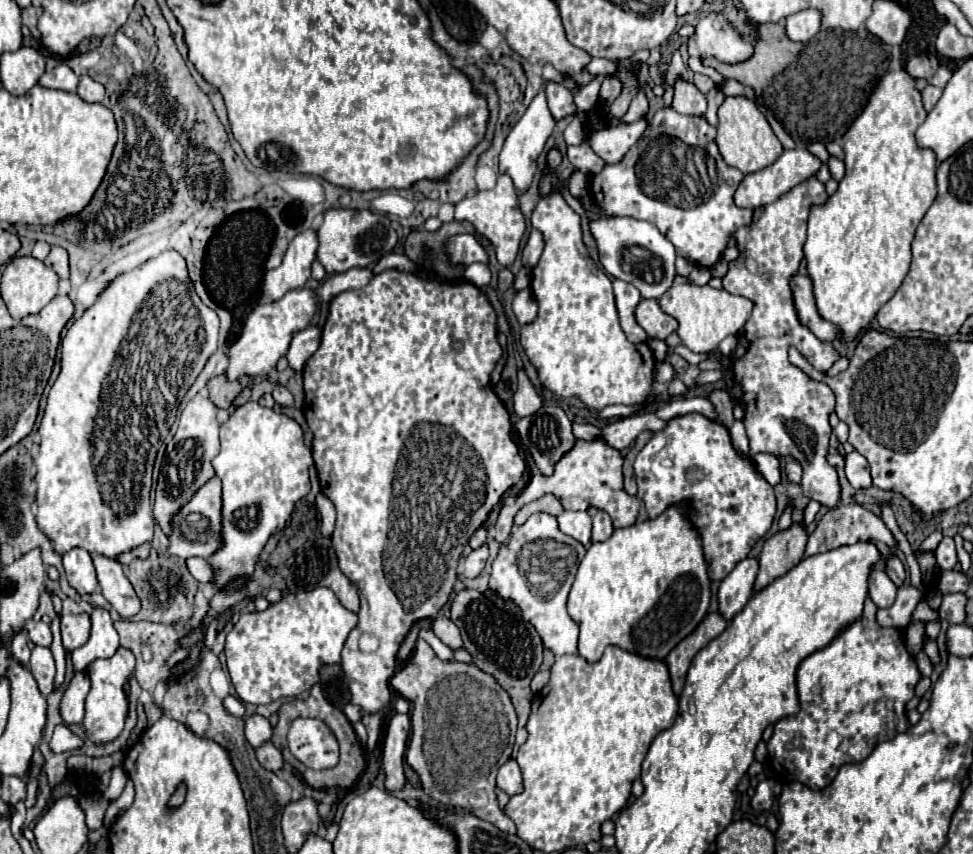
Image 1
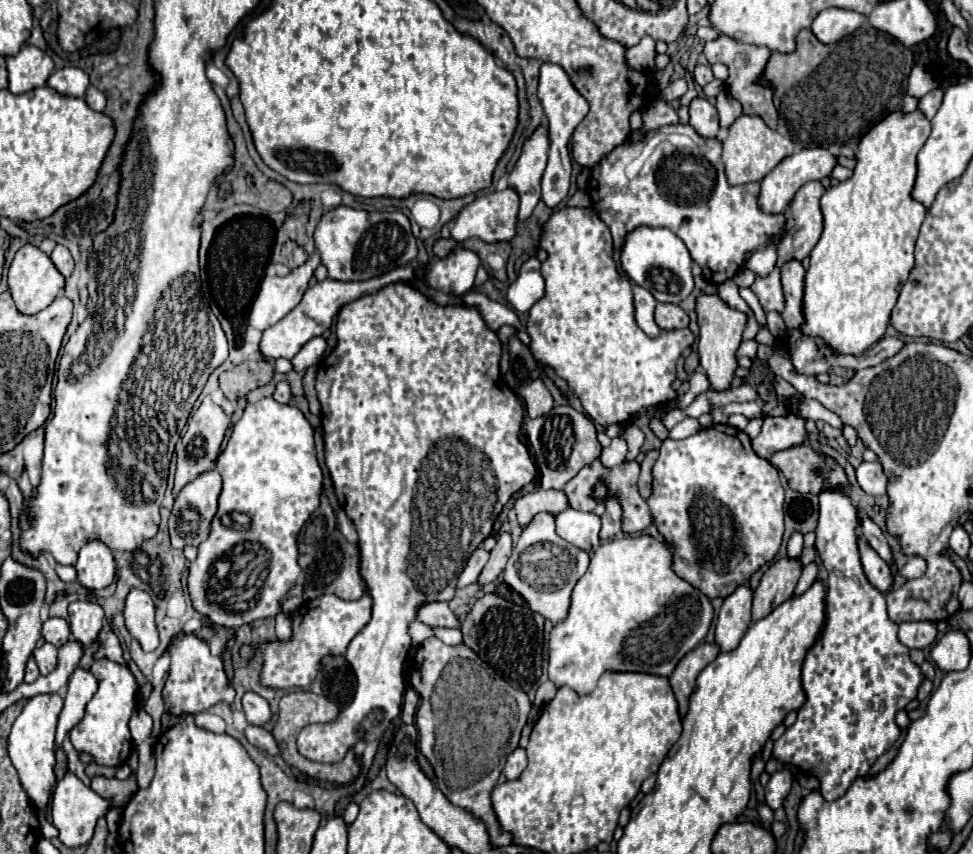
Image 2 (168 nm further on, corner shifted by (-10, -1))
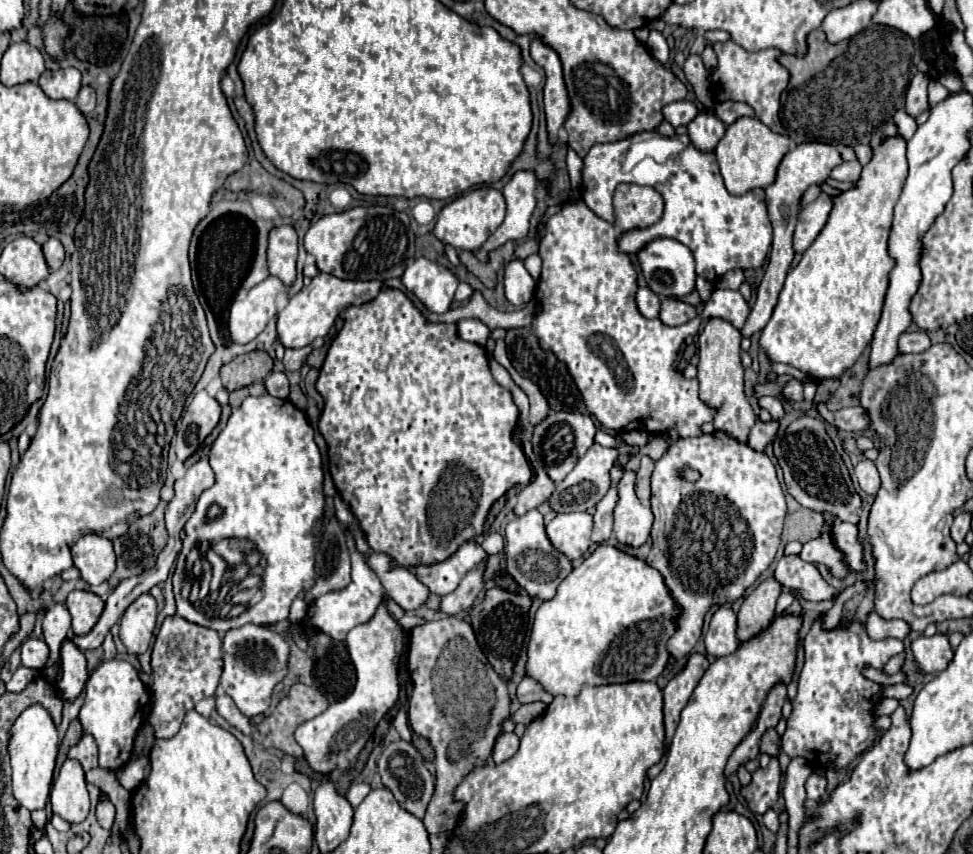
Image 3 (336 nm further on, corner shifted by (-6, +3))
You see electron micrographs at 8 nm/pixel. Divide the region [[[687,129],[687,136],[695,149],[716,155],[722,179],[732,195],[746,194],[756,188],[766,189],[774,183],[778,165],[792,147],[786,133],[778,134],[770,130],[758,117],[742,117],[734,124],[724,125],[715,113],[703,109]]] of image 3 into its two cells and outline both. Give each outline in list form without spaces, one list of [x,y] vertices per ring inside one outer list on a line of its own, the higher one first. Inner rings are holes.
[[[705,109],[699,111],[698,116],[687,126],[687,136],[693,147],[703,153],[713,153],[716,150],[716,145],[724,133],[726,133],[727,125]]]
[[[742,117],[734,124],[727,125],[726,133],[716,145],[713,154],[716,155],[728,192],[742,195],[756,188],[766,189],[774,183],[778,165],[791,147],[792,141],[786,133],[778,134],[770,130],[758,117]]]

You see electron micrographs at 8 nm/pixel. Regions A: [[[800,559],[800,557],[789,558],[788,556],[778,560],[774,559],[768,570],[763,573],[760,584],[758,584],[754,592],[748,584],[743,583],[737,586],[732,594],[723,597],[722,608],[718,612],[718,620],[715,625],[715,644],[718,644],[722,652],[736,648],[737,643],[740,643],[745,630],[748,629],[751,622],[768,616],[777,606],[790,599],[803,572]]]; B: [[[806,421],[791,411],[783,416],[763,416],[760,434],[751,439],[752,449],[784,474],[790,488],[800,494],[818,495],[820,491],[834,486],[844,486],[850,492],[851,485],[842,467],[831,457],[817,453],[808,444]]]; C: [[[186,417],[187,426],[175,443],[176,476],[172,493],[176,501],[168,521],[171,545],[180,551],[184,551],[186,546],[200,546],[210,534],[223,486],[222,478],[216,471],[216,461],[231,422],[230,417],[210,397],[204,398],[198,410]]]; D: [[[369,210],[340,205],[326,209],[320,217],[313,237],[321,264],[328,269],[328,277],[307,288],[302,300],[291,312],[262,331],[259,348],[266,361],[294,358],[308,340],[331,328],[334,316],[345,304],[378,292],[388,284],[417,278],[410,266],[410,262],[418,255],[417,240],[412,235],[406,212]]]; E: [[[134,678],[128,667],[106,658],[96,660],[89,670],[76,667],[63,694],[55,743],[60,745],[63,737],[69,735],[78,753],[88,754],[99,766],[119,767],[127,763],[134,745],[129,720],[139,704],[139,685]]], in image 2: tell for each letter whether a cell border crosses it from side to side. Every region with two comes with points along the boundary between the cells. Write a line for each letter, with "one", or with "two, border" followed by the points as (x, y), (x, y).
A: two, border (753, 592), (750, 613), (752, 621)
B: two, border (807, 442), (776, 451), (768, 459)
C: two, border (215, 469), (201, 473), (194, 480), (190, 481), (177, 494), (177, 497)
D: two, border (409, 265), (393, 267), (379, 275), (363, 280), (343, 281), (328, 277)
E: two, border (88, 671), (97, 681), (97, 689), (85, 705), (83, 716), (69, 731), (69, 734)

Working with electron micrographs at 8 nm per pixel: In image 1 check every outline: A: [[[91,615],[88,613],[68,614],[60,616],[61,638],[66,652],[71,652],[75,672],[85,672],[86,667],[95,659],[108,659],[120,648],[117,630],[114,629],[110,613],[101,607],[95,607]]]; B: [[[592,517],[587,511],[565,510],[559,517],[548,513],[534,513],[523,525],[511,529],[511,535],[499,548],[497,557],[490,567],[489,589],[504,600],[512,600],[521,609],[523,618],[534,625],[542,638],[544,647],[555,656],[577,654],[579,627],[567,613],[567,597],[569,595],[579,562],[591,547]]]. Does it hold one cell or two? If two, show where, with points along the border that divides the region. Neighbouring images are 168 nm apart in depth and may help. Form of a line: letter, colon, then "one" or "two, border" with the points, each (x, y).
A: two, border (90, 615), (89, 637), (84, 644), (77, 646), (71, 652)
B: two, border (557, 518), (557, 526), (567, 536), (578, 540), (586, 548)

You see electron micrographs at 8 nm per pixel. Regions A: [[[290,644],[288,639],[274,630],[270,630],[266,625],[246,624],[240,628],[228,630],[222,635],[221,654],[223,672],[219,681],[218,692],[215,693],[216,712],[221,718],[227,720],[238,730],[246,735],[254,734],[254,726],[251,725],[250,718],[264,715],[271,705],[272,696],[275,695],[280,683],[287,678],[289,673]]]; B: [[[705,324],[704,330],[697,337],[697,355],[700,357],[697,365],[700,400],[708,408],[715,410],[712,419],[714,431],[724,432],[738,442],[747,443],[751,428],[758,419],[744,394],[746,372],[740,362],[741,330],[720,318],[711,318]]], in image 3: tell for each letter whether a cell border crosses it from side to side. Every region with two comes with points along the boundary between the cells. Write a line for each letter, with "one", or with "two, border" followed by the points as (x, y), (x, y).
A: two, border (220, 690), (234, 704), (249, 719)
B: one

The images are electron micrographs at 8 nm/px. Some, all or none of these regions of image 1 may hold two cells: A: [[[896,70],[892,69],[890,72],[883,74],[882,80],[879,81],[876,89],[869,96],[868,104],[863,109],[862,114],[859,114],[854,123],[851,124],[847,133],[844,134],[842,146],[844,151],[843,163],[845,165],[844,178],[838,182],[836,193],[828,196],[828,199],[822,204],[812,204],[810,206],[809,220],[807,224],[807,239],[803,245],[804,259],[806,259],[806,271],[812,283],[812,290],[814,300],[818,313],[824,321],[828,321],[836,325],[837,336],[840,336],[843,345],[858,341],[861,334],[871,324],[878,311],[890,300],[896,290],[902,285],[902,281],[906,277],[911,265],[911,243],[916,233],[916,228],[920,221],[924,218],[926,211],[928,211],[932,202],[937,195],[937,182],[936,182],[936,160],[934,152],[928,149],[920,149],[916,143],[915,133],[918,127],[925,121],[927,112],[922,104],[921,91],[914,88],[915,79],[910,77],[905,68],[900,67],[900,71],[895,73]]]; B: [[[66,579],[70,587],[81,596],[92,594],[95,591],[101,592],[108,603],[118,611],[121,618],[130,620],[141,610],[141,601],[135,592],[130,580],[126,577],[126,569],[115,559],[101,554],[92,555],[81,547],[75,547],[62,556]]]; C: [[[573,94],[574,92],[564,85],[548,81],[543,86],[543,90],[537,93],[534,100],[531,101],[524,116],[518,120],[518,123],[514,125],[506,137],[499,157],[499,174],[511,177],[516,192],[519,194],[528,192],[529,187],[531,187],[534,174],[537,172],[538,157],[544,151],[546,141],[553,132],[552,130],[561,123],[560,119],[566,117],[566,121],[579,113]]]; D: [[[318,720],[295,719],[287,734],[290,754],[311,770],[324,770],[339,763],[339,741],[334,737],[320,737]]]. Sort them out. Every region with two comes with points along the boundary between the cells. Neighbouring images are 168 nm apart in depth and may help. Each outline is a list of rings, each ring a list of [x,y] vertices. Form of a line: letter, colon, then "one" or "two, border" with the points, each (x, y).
A: one
B: two, border (93, 555), (92, 562), (99, 588)
C: two, border (543, 90), (548, 110), (551, 116), (559, 123)
D: one

